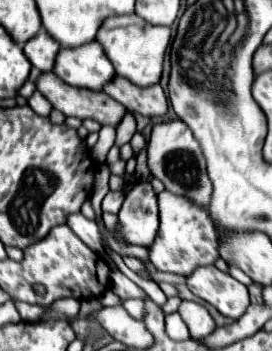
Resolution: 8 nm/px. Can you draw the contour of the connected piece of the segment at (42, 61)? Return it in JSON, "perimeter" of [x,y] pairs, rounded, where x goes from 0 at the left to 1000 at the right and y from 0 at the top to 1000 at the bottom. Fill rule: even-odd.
{"perimeter":[[[162,83],[132,105],[118,105],[110,117],[88,123],[96,162],[110,168],[118,191],[132,191],[147,202],[191,202],[213,145],[221,145],[221,128]]]}

